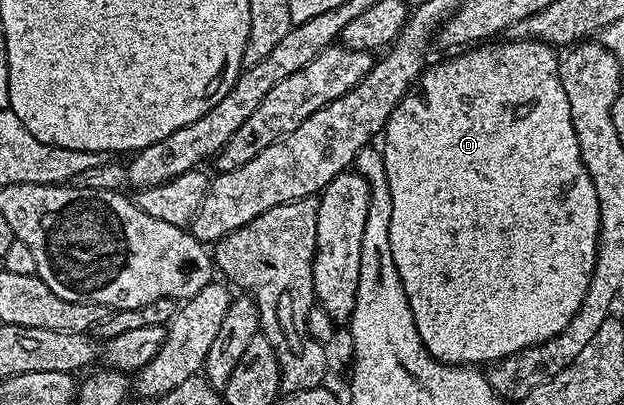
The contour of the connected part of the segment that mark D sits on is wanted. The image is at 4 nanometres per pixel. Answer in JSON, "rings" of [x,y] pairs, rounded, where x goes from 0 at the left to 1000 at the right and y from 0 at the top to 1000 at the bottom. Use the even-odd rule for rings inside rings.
{"rings":[[[811,96],[806,111],[792,109],[798,106],[761,109],[736,128],[740,133],[723,151],[691,158],[678,170],[670,198],[641,244],[635,274],[628,274],[615,321],[619,351],[609,358],[615,422],[622,432],[622,472],[628,472],[628,551],[622,560],[628,640],[635,640],[635,669],[654,728],[667,817],[673,817],[679,857],[700,891],[715,901],[779,906],[897,827],[936,748],[958,637],[962,501],[955,491],[949,432],[936,412],[929,353],[917,314],[910,235],[904,235],[904,205],[897,205],[894,183],[896,133],[888,133],[893,131],[889,114],[854,96]]]}

